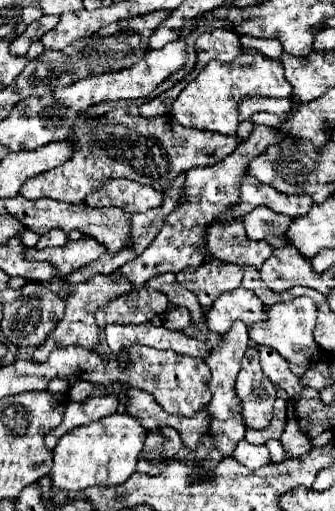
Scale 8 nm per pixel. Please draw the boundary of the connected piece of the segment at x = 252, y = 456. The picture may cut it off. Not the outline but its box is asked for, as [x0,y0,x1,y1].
[232,440,272,470]

